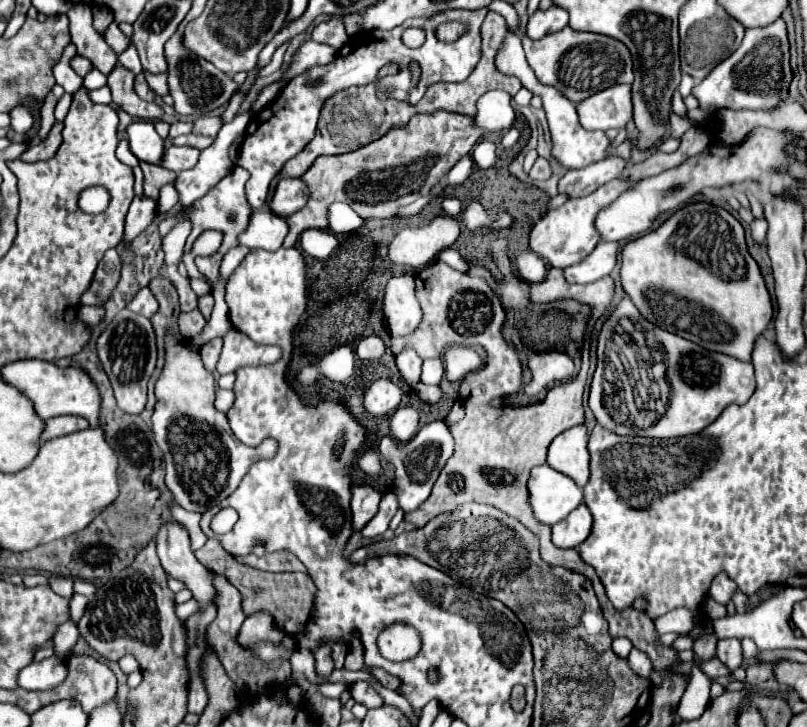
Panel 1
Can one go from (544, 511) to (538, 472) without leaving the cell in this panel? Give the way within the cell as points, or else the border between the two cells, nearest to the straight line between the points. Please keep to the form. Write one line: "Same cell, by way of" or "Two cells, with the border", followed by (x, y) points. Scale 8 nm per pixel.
Same cell, by way of (542, 491)

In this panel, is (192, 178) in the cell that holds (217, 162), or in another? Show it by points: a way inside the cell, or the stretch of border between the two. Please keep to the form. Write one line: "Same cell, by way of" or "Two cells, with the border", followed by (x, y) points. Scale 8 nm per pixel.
Same cell, by way of (205, 175)

